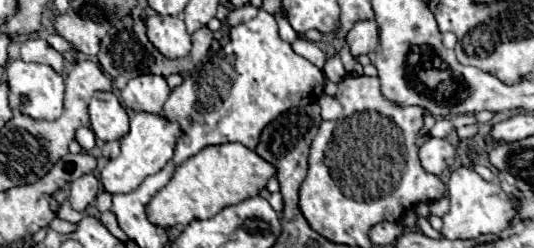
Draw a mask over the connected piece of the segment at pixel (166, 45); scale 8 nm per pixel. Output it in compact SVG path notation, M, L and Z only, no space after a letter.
M149 16L145 20L147 36L151 44L167 58L183 58L191 50L191 36L185 30L183 20L175 16Z

